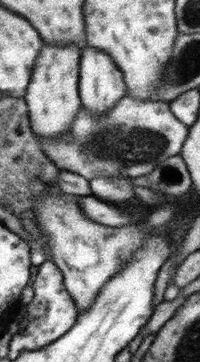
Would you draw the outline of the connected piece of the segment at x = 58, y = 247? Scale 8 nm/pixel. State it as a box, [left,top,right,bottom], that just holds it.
[36,194,176,313]

